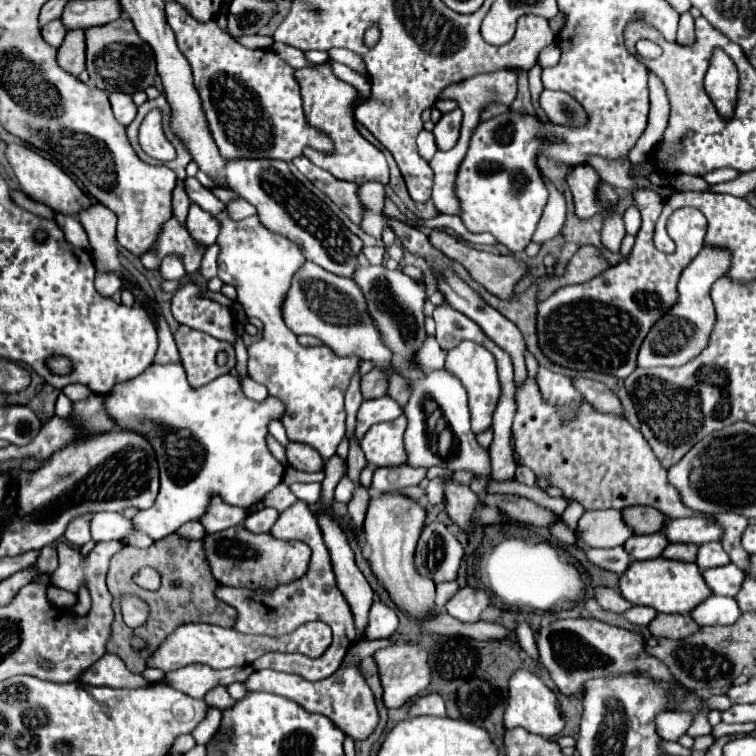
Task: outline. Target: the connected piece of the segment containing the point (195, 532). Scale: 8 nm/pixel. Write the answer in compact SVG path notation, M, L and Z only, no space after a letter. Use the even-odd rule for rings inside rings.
M186 522L184 526L180 526L180 532L176 532L180 538L188 538L188 540L202 540L206 536L206 530L200 522Z

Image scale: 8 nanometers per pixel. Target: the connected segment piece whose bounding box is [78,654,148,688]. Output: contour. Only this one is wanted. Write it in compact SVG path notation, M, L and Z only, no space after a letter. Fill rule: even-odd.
M104 654L96 664L92 664L80 680L82 684L90 686L110 686L110 688L140 688L148 682L140 674L132 674L120 658L114 654Z

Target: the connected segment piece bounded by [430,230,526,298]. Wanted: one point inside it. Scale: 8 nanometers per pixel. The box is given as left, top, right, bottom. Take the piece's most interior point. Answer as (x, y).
(498, 274)

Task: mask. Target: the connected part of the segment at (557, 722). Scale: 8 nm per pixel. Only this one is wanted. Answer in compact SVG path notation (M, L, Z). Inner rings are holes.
M516 670L516 674L512 674L512 678L508 680L508 706L504 710L504 726L506 728L522 726L524 730L540 734L544 738L554 738L564 728L556 694L530 670Z

